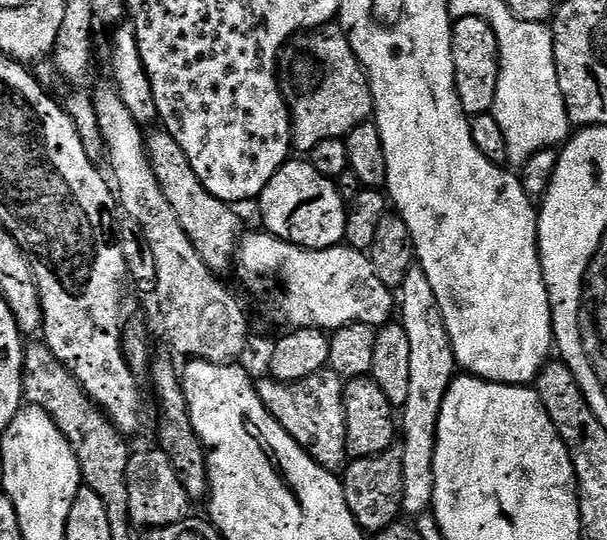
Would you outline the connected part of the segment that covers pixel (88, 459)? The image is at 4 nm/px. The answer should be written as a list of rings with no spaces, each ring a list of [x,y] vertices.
[[[29,343],[24,350],[24,399],[29,405],[46,410],[72,444],[80,463],[83,483],[105,500],[109,509],[123,509],[126,504],[124,475],[128,469],[130,447],[119,428],[93,404],[84,387],[72,377],[64,363],[48,349],[47,344]]]

